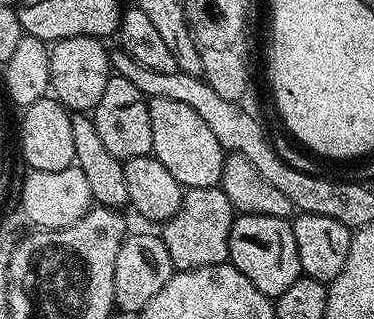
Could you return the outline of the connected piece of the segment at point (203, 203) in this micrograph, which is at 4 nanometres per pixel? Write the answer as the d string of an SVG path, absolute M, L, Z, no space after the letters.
M220 186L191 187L184 192L181 208L163 223L159 236L166 243L167 251L177 271L190 271L196 267L219 265L229 257L229 234L235 218L231 201Z

